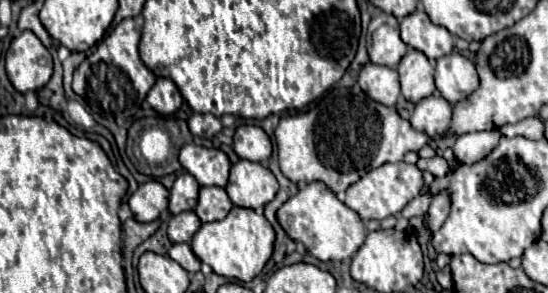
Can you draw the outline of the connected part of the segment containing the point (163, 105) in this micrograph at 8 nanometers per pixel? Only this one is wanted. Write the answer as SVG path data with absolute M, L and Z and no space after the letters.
M159 77L153 89L147 93L147 101L159 115L173 115L181 107L183 97L171 79Z

